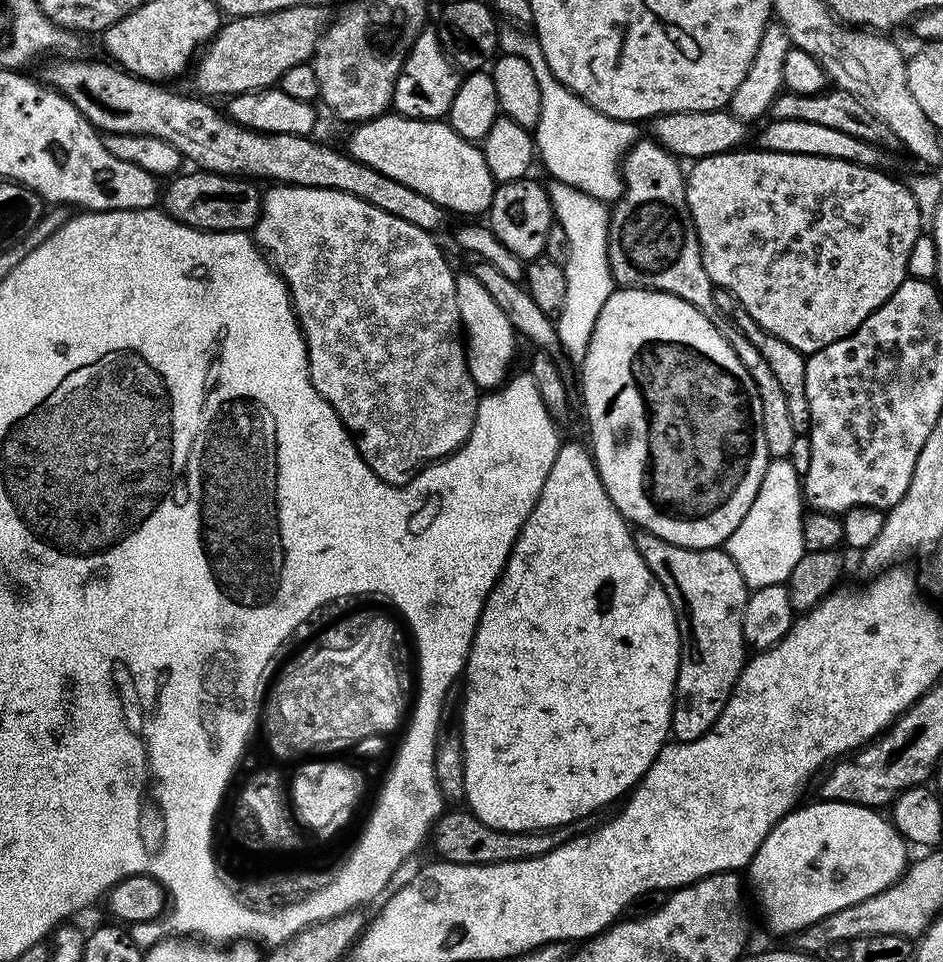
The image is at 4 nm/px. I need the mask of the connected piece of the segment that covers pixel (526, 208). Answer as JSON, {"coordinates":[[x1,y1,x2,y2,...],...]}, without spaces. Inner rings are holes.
{"coordinates":[[530,179,497,183,486,213,487,227,492,229,498,242,502,242,502,246,506,246,510,254,525,262,544,255,546,238,550,235,550,226,554,222,552,199,548,196,548,188]]}

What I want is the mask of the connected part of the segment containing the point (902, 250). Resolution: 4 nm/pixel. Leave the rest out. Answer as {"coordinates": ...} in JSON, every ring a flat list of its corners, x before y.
{"coordinates":[[733,150,707,156,695,161,687,169,684,185,686,186,686,202,690,206,692,221,698,234,698,242,702,250,702,266,706,266,706,274,710,274,713,285,717,288,730,290,742,306,746,306,746,314,762,326,774,338,782,338,782,342,794,346,794,350,805,354,811,354,846,338,878,306,882,306,902,286,904,281,909,279,907,262,910,257,910,250,914,242,922,234,920,231,920,219,918,218,918,206,914,202,914,194,910,194,907,183,895,180,887,176,880,168,867,168,858,166,854,162,842,162,838,158,822,158,810,154,778,154,777,152,744,152,745,150]]}

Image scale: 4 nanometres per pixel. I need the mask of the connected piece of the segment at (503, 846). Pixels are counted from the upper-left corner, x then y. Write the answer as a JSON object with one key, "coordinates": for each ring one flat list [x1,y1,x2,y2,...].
{"coordinates":[[445,811,436,821,434,836,436,832,436,852,440,855,437,857,449,864,478,866,498,862,522,862,530,858,538,858,542,854,550,854,550,850,562,846,574,835,574,828,571,824,563,824,557,828,544,828,541,832,507,832,498,830,494,826,486,826,486,822,473,816,471,811,448,811]]}

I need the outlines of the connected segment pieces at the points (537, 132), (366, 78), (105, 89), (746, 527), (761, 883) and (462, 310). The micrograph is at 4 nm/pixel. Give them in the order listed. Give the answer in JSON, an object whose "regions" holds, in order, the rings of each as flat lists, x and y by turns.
{"regions":[[[504,26,500,30,500,52,505,56,517,56,530,62,530,70,534,70,534,78,538,78,538,90,542,90,542,114,534,129,535,151,538,160,544,163,544,168,553,177,555,183,574,186,584,198,589,200,608,200,615,202,624,193,624,178,622,161,638,139,637,125,630,120,615,120,590,106,582,97,575,96,546,66,546,54,542,54,542,46,535,35,515,26]],[[356,3,340,21,333,23,321,36,316,55,311,61,318,74,320,100,336,116,351,122,372,120,389,111,394,86,400,71,390,56,380,56,372,44,368,44,368,16]],[[52,58,47,61,44,68,43,83,55,92,60,92,68,99,81,114,88,119,94,127,104,134,117,136,153,136,162,138,174,150,180,152,189,165,218,175,239,176,241,178,257,178,265,176,276,184,297,184,307,188,329,188,342,190,346,194,354,194,354,198,362,198,362,202,370,202,370,206,378,206,378,210,386,210,386,214,394,214,394,218,402,218,422,230,436,234,439,228,450,219,447,208,438,206,426,194,418,194,418,190,410,190,410,186,402,186,402,182,394,182,394,178,386,178,374,166,366,166,366,162,358,162,347,151,331,148,328,144,319,144,312,136,299,136,298,134,270,134,269,132,255,132,246,126,236,124,229,120,223,111,215,108,215,103,201,98,199,95,183,96,180,92,171,92,171,87,160,82,142,80,125,72,115,63,103,64,100,60,76,60,80,58]],[[787,458,783,460,769,459,768,469,762,478,762,486,758,486,758,494,754,502,750,502,750,510,746,510,746,518,738,522,734,534,724,541,722,547,728,557,738,566,738,574,748,583,749,589,755,590,762,586,787,584,794,566,798,566,804,557,804,517,806,504,802,499,802,476,794,470,794,466]],[[820,800,815,803,808,805,805,803,803,806,797,806,787,816,781,818,772,827,770,834,762,842,762,846,758,846,758,850,754,854,750,865,752,884,756,887,756,896,760,899,760,908,764,911,764,916,768,919,769,926,776,932,789,932,789,934,801,932,806,926,810,926,819,920,824,920,830,914,834,914,834,910,846,910,846,906,854,906,874,894,886,890,893,882,900,879,900,875,904,873,905,868,910,863,910,855,908,856,908,851,910,851,909,845,887,815,881,814,874,808,847,804,846,802,838,802,837,800]],[[472,274,457,275,456,297,458,298,458,314,463,339,466,341,466,355,470,378,477,389,495,390,509,379,508,367,512,364,512,355,516,352,518,333,512,328,510,318,490,296,486,287]]]}

